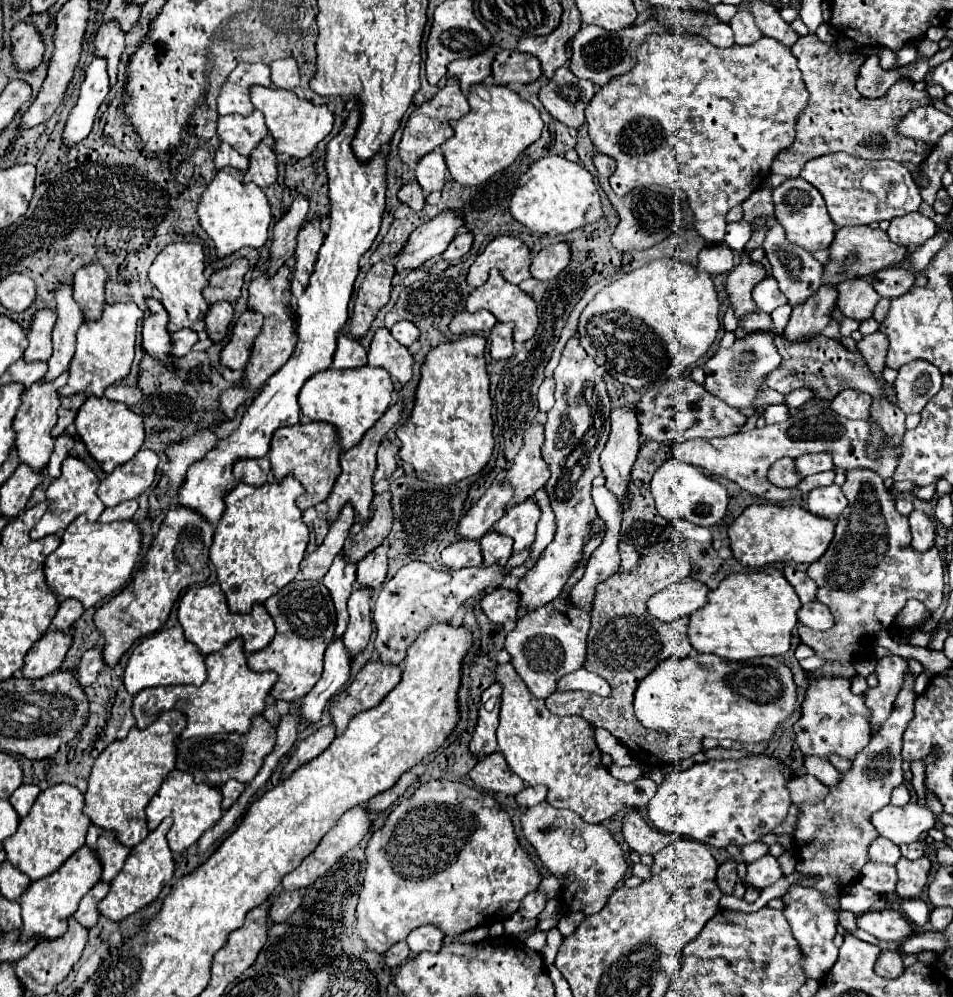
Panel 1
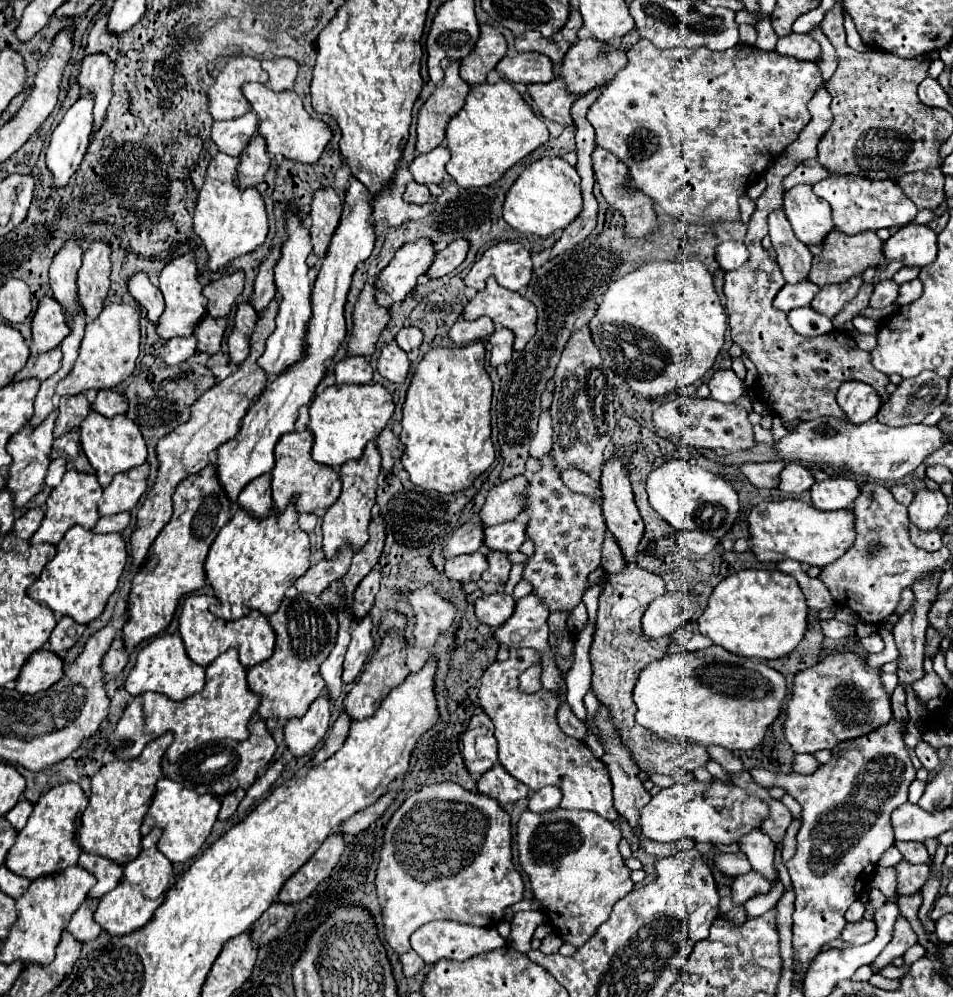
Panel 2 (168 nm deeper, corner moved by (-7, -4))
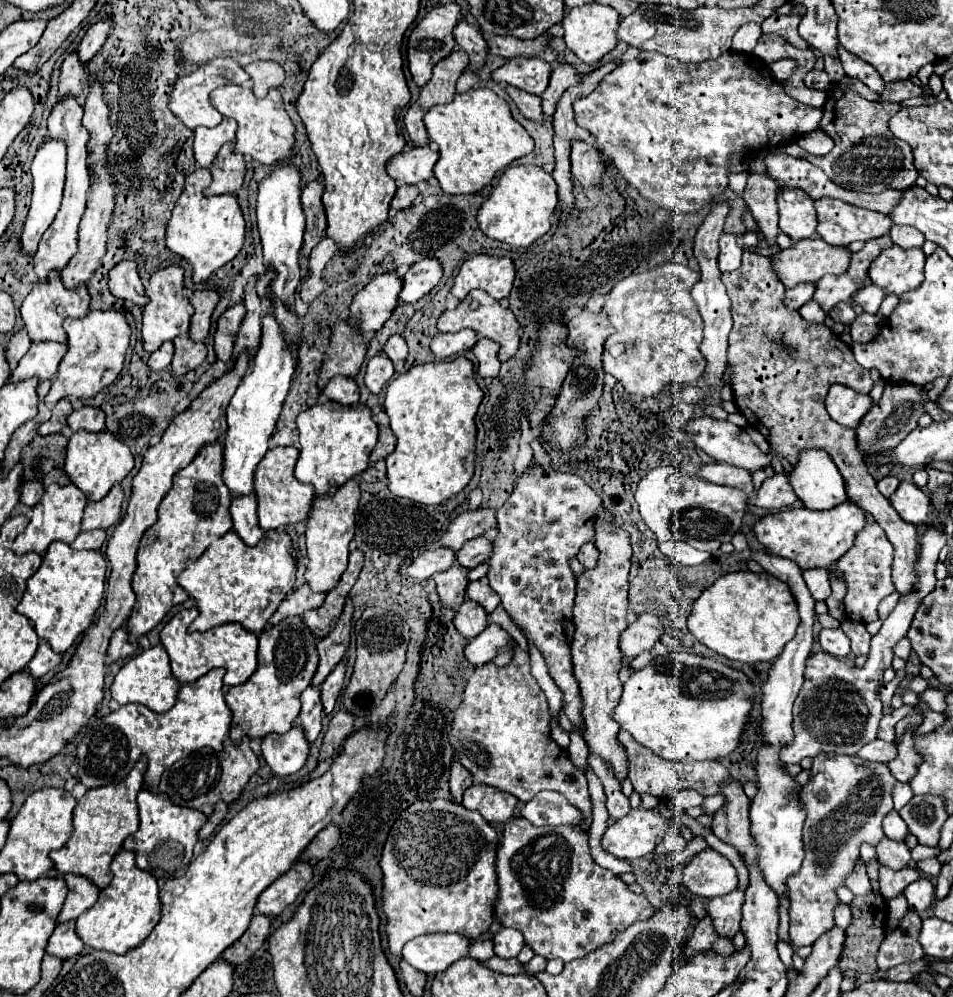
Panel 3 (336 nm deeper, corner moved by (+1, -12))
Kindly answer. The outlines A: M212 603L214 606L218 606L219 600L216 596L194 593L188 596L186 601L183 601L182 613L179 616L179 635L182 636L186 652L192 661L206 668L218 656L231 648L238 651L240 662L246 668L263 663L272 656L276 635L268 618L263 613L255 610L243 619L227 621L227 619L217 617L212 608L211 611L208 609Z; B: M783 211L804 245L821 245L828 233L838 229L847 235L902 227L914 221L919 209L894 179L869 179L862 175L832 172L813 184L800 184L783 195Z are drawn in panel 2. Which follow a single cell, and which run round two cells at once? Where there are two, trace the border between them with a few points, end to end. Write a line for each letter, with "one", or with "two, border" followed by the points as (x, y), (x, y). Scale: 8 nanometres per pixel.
A: one
B: two, border (811, 184), (811, 188), (828, 203), (835, 228)

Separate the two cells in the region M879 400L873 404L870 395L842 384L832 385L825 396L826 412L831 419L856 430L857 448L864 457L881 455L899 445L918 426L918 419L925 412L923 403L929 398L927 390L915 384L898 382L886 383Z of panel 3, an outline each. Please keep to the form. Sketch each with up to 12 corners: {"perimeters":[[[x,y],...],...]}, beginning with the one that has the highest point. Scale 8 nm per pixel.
{"perimeters":[[[886,383],[856,427],[859,453],[894,449],[918,426],[927,390]],[[842,384],[825,396],[826,412],[855,430],[872,404],[870,395]]]}

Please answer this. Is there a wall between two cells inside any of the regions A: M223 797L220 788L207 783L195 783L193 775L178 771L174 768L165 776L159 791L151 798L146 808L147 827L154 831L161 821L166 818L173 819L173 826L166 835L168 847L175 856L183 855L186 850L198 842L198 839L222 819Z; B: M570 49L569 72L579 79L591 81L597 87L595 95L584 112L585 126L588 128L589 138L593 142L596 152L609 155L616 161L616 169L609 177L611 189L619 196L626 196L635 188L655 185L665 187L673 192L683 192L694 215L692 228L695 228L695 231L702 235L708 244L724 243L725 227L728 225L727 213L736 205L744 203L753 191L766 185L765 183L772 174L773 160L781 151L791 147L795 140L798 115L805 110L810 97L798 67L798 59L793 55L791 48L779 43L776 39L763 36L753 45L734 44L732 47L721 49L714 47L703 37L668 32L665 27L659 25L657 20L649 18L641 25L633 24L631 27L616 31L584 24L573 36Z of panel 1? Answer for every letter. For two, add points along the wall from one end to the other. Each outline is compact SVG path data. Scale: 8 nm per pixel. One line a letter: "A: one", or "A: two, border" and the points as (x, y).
A: one
B: two, border (667, 32), (653, 32), (649, 34), (636, 47), (636, 59), (632, 68), (597, 87)

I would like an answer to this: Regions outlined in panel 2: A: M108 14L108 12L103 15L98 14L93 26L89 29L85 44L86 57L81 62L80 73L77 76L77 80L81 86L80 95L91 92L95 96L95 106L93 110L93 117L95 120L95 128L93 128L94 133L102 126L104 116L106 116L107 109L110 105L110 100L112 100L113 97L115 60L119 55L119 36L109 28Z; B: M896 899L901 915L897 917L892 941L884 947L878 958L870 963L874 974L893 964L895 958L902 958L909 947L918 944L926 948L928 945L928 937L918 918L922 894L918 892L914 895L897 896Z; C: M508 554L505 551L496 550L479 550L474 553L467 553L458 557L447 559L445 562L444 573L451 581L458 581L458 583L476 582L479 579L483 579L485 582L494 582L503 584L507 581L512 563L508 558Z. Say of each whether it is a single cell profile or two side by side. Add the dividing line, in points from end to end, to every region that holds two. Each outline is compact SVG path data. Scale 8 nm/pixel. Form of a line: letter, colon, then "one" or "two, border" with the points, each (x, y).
A: two, border (86, 56), (91, 52), (99, 51), (104, 52), (114, 60)
B: two, border (900, 915), (908, 921), (917, 936), (917, 943)
C: two, border (486, 551), (488, 566), (480, 575), (481, 578)

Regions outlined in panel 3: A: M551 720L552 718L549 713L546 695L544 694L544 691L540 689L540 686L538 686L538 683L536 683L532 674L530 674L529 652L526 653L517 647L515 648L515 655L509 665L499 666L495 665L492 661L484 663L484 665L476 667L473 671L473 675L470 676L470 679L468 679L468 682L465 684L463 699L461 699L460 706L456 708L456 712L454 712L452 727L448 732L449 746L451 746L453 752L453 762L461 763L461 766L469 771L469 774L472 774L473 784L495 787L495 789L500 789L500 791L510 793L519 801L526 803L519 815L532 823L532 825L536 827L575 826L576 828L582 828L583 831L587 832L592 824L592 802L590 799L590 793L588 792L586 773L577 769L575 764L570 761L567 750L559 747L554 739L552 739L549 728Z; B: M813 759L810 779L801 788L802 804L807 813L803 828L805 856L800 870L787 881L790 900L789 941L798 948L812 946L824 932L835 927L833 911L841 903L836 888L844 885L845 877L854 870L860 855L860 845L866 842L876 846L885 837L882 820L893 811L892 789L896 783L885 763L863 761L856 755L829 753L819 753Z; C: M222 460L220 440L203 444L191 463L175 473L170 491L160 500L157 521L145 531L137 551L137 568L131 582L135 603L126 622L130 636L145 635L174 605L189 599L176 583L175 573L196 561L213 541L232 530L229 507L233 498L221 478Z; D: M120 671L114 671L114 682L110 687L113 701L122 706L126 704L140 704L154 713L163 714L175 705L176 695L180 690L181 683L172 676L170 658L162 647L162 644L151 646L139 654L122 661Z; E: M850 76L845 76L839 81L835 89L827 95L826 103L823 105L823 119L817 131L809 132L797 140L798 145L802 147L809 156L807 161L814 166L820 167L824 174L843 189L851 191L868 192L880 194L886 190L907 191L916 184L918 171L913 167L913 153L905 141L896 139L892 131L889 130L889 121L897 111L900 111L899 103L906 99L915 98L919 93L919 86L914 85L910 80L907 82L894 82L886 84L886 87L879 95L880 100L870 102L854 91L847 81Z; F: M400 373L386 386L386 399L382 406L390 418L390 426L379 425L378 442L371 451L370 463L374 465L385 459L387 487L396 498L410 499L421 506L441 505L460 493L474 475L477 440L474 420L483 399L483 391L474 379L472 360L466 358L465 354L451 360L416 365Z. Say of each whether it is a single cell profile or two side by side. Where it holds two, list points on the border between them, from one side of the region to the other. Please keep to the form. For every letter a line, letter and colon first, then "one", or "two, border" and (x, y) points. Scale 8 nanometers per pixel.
A: two, border (526, 803), (540, 790), (555, 790), (581, 812), (583, 815), (582, 827)
B: one
C: one
D: one
E: two, border (818, 129), (823, 130), (831, 138), (833, 146), (821, 156), (809, 154)
F: two, border (389, 426), (396, 442), (392, 451), (384, 458)

